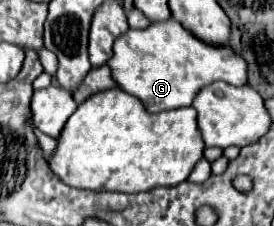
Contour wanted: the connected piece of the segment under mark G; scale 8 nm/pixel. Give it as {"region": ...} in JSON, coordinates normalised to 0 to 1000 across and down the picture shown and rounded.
{"region":[[[650,93],[547,102],[533,128],[474,128],[445,173],[445,235],[394,270],[438,394],[504,429],[547,500],[701,465],[715,412],[781,367],[825,358],[883,385],[905,358],[905,279],[832,199],[759,199],[672,128]]]}

